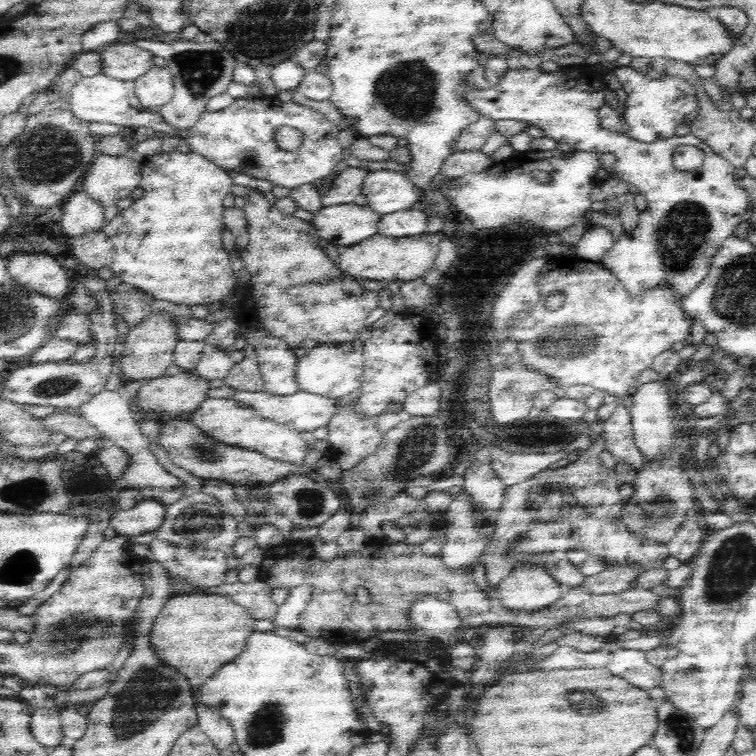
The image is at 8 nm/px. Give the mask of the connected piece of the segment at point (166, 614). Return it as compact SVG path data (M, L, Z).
M208 592L174 596L164 604L154 622L152 646L162 660L186 674L192 686L200 686L220 666L244 650L248 638L256 632L256 621L248 608L240 606L229 596Z

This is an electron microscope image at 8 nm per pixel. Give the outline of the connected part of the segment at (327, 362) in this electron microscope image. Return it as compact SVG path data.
M358 338L344 344L320 344L298 360L296 380L299 390L333 399L349 397L363 382L363 342Z

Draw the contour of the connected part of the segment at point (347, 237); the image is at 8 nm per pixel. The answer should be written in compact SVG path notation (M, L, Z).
M350 203L323 206L315 213L312 224L317 236L341 249L376 236L380 222L381 215L373 208Z

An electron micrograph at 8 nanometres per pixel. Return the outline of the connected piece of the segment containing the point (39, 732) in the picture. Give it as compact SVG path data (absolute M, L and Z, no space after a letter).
M38 708L32 712L32 734L49 752L60 746L64 740L59 714L56 708Z

